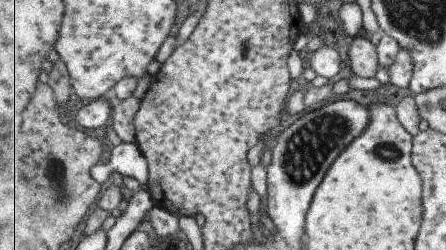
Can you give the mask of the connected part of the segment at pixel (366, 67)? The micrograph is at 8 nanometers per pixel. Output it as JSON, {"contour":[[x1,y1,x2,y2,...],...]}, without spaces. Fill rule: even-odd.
{"contour":[[356,37,348,49,349,65,356,76,375,78,381,69,377,46,368,37]]}

